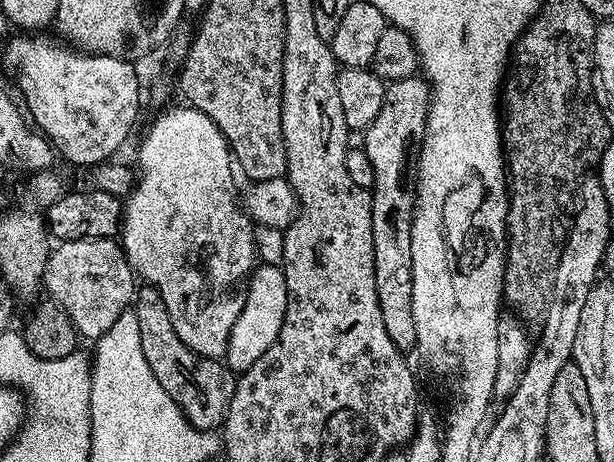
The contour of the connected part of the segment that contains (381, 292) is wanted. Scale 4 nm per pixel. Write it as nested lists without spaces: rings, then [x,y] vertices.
[[[422,77],[409,79],[395,79],[386,83],[384,103],[380,105],[380,113],[368,125],[364,132],[364,150],[368,153],[368,161],[372,161],[372,173],[374,174],[374,186],[370,200],[372,201],[372,249],[374,250],[374,268],[376,269],[376,301],[380,301],[380,317],[384,317],[384,329],[388,329],[388,337],[392,337],[392,345],[396,345],[399,351],[410,353],[415,350],[418,338],[416,337],[416,317],[412,317],[412,221],[414,220],[414,200],[416,198],[416,172],[418,170],[418,151],[422,148],[422,138],[426,132],[426,118],[430,108],[430,84]]]

